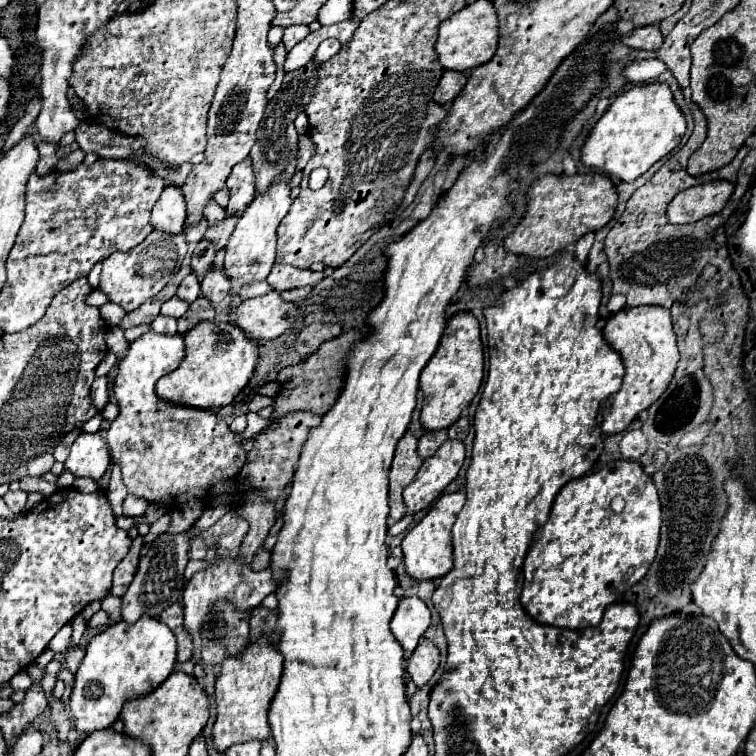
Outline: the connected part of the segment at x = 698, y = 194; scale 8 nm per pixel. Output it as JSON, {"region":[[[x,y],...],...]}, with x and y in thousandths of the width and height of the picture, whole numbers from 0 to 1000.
{"region":[[[940,238],[914,251],[903,251],[882,272],[882,288],[888,296],[917,296],[933,286],[951,283],[967,262],[972,243],[959,238]]]}

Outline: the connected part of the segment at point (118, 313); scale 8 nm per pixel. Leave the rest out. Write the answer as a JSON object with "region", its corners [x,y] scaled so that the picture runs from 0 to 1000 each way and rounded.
{"region":[[[149,399],[136,402],[131,410],[134,410],[134,421],[136,421],[142,429],[157,429],[160,421],[168,415],[157,402]]]}

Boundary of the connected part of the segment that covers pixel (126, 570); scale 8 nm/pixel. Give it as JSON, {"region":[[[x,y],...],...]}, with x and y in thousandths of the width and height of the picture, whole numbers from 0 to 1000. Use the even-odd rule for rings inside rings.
{"region":[[[181,709],[176,714],[168,735],[157,743],[157,749],[155,749],[152,759],[149,759],[149,775],[147,775],[149,788],[160,791],[168,783],[168,778],[171,778],[171,772],[173,772],[179,757],[181,757],[181,749],[184,749],[184,728],[187,728],[187,722],[189,722],[189,712]]]}

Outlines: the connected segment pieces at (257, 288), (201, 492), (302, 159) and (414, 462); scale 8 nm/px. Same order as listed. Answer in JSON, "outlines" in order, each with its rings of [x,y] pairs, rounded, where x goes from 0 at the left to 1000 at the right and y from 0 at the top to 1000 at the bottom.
{"outlines":[[[[340,373],[337,378],[324,381],[324,384],[321,384],[321,392],[335,394],[335,392],[348,392],[348,389],[356,389],[356,386],[361,386],[361,384],[364,384],[364,381],[361,381],[361,378],[356,378],[353,373]]],[[[202,437],[187,442],[173,458],[168,471],[157,479],[157,495],[152,500],[149,521],[157,534],[157,553],[147,558],[142,569],[142,585],[147,593],[147,606],[152,614],[163,619],[163,635],[173,653],[192,659],[200,667],[231,672],[253,659],[263,661],[282,661],[292,651],[306,651],[324,656],[327,648],[335,643],[343,653],[348,653],[361,667],[366,664],[372,648],[377,648],[380,638],[388,632],[390,614],[396,608],[398,590],[406,582],[411,566],[425,561],[425,550],[411,545],[382,545],[366,561],[358,561],[337,579],[324,579],[311,585],[311,577],[300,558],[279,542],[261,542],[261,540],[239,540],[213,529],[205,519],[205,505],[229,492],[245,474],[245,452],[239,442],[208,442]]],[[[396,180],[396,212],[392,224],[401,224],[414,204],[414,190],[409,180]]],[[[536,571],[533,579],[525,587],[525,598],[517,616],[515,630],[515,669],[517,669],[517,685],[530,688],[533,685],[533,648],[541,643],[560,614],[560,606],[552,601],[552,579],[544,571]]]]}

